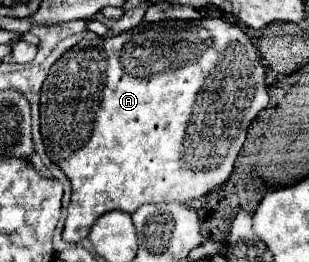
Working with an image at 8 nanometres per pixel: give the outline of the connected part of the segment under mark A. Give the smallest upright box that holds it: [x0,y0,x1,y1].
[40,18,268,244]

